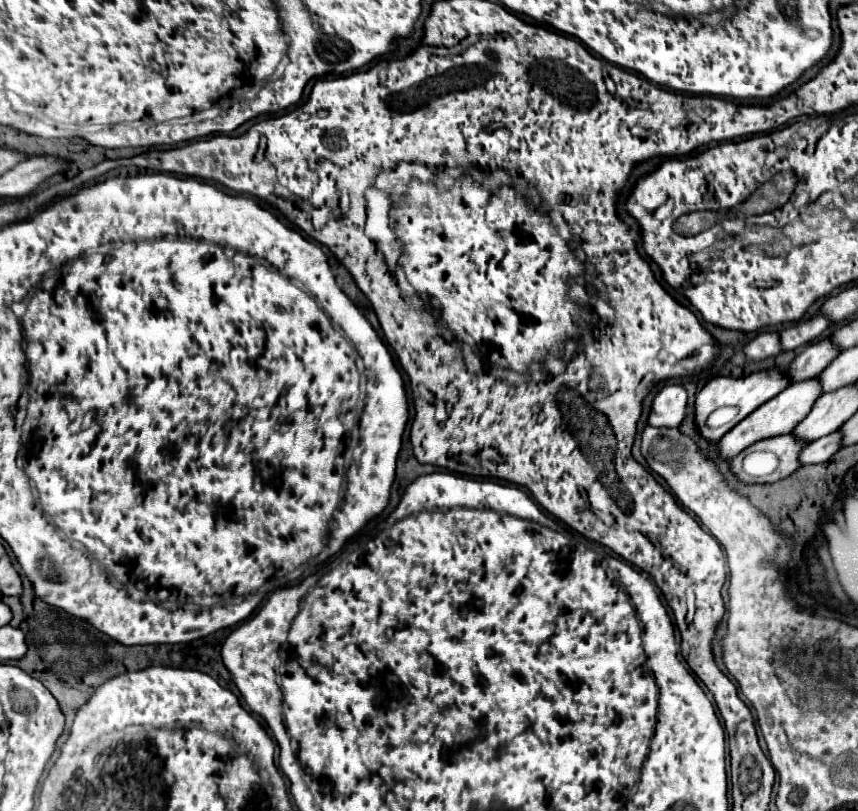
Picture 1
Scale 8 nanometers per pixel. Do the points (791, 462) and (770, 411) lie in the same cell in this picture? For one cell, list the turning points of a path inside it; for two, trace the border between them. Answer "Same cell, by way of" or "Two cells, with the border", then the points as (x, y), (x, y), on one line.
Two cells, with the border (729, 460), (736, 457), (746, 447), (762, 439), (792, 432)

